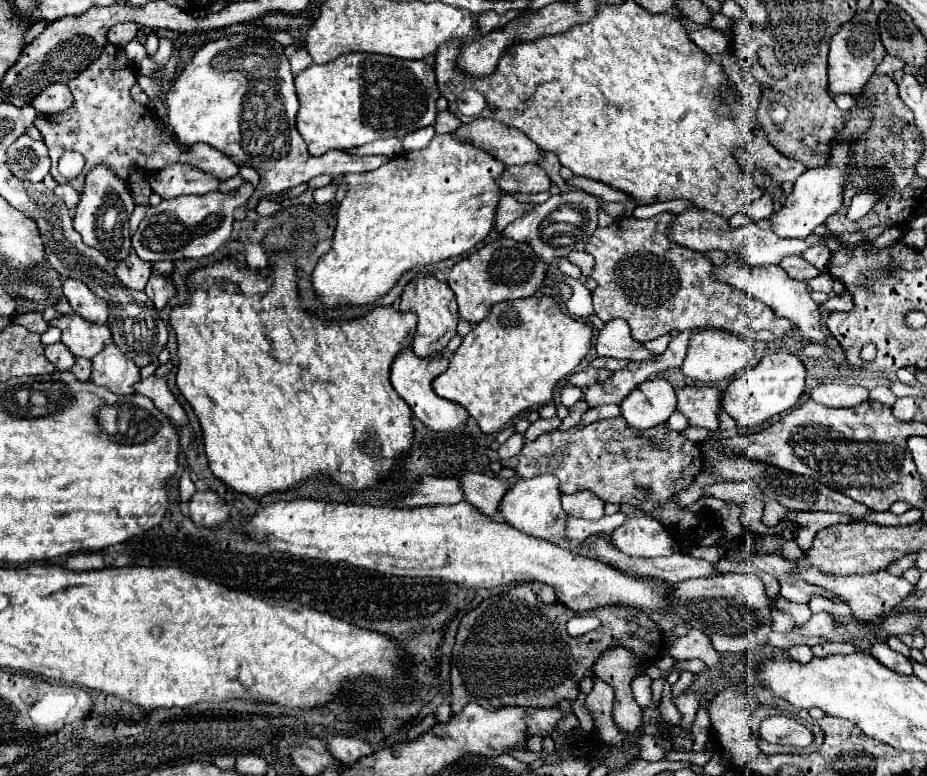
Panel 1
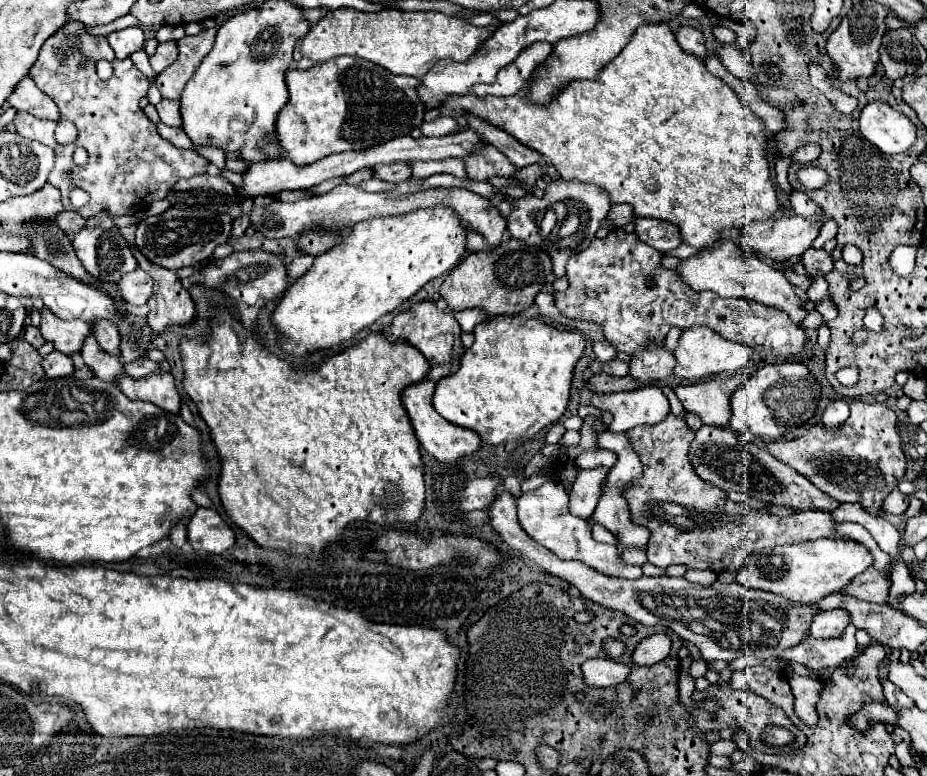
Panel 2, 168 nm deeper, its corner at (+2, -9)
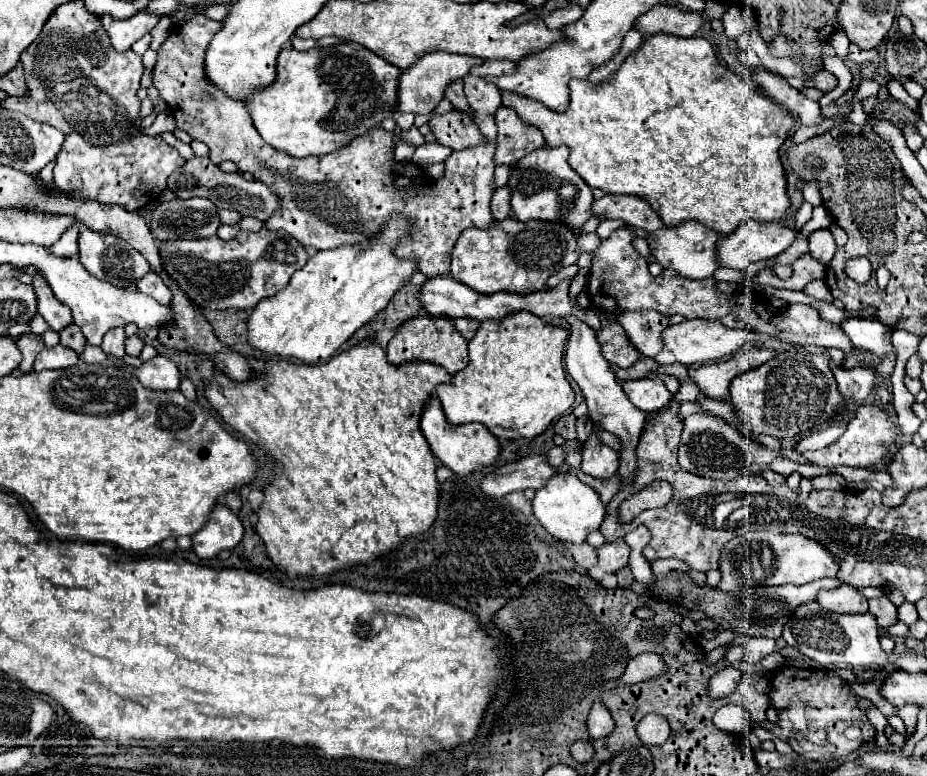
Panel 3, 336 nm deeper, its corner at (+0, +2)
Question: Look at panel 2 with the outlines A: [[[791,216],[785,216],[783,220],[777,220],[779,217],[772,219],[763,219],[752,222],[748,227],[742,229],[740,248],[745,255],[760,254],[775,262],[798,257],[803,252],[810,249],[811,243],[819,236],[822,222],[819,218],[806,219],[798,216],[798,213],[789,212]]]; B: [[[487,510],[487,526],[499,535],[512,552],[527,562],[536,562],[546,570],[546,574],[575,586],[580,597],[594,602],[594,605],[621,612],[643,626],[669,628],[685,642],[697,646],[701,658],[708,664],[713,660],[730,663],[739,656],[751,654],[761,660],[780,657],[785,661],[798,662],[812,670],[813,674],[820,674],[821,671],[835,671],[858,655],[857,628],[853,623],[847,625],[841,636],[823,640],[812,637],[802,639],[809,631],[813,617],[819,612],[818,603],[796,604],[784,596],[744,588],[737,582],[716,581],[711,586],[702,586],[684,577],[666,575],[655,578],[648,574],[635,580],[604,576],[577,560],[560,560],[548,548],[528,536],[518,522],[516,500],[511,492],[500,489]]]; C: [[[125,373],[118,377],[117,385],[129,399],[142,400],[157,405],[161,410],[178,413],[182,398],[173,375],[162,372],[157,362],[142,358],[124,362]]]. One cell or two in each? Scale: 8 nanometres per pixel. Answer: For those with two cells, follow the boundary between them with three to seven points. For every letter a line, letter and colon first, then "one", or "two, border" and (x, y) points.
A: one
B: two, border (802, 639), (787, 649), (781, 657)
C: two, border (158, 369), (138, 379), (125, 373)

